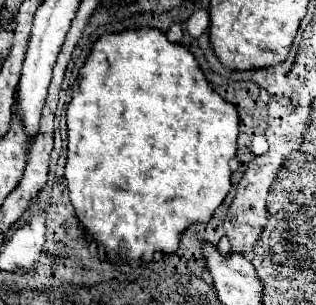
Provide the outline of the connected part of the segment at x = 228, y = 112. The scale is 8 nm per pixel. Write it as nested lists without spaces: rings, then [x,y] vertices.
[[[140,29],[140,31],[122,31],[122,33],[108,33],[102,35],[94,47],[90,57],[86,59],[84,67],[80,69],[80,83],[78,93],[72,93],[72,101],[68,105],[68,159],[64,167],[64,179],[70,191],[70,203],[76,211],[78,223],[86,235],[92,235],[98,245],[104,247],[106,255],[112,263],[116,263],[116,257],[120,261],[140,261],[150,263],[154,259],[154,253],[160,251],[164,255],[176,253],[180,247],[182,233],[192,223],[208,223],[212,219],[212,213],[222,205],[224,197],[228,195],[232,183],[230,183],[230,159],[236,155],[236,137],[238,137],[238,113],[234,105],[224,101],[218,93],[212,91],[208,85],[204,73],[198,69],[198,63],[194,55],[182,47],[174,45],[166,39],[166,35],[158,29]]]

